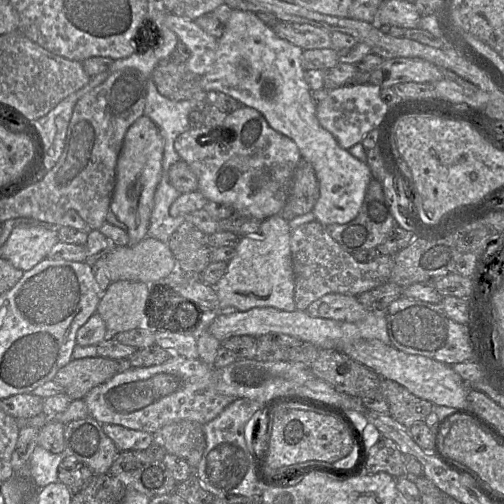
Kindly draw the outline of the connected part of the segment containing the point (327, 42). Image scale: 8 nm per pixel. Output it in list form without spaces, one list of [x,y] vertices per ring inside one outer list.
[[[277,21],[272,27],[280,38],[303,50],[331,48],[331,32],[306,23]]]

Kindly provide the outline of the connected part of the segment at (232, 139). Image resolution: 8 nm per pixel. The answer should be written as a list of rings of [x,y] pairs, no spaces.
[[[245,105],[228,113],[223,123],[218,127],[209,127],[203,125],[200,127],[192,127],[186,130],[176,138],[174,147],[181,160],[185,161],[195,174],[198,180],[198,191],[201,192],[208,201],[214,201],[220,204],[228,205],[232,207],[235,212],[240,212],[247,217],[250,217],[250,219],[258,220],[265,220],[273,215],[281,213],[290,192],[295,168],[302,158],[297,145],[289,137],[275,131],[258,110]]]

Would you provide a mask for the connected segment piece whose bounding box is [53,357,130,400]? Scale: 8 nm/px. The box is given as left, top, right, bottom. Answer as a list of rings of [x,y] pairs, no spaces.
[[[103,357],[72,359],[68,364],[58,370],[53,381],[64,388],[70,400],[83,399],[92,388],[105,383],[123,368],[129,367],[127,361],[116,361]]]

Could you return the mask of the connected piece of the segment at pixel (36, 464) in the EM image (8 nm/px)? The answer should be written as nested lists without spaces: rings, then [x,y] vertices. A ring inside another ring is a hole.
[[[37,445],[28,461],[29,479],[39,490],[50,483],[58,482],[58,467],[64,453],[54,454]]]

